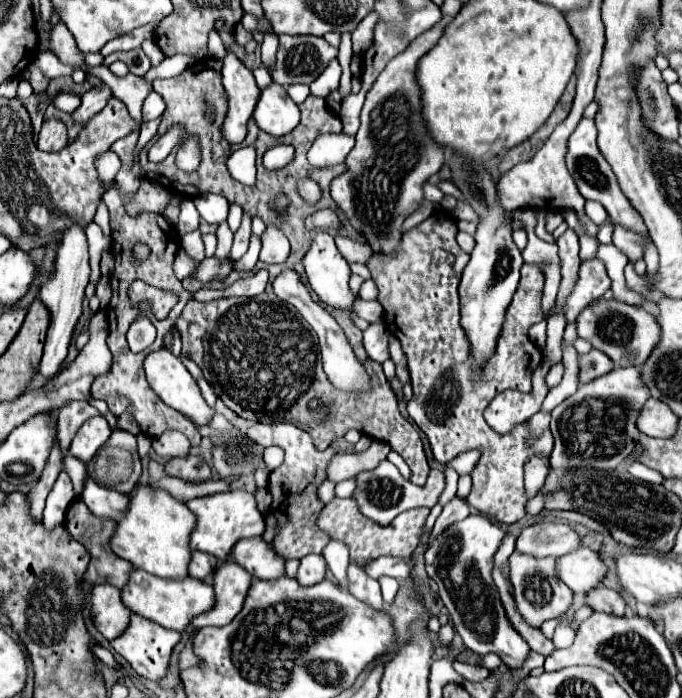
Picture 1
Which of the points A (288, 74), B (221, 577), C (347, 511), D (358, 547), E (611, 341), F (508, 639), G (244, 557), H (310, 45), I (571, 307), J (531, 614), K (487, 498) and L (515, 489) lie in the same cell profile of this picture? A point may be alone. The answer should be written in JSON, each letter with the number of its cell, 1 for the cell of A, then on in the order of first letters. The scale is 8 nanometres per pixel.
{"A":1,"B":2,"C":3,"D":3,"E":4,"F":5,"G":6,"H":1,"I":7,"J":8,"K":9,"L":9}

